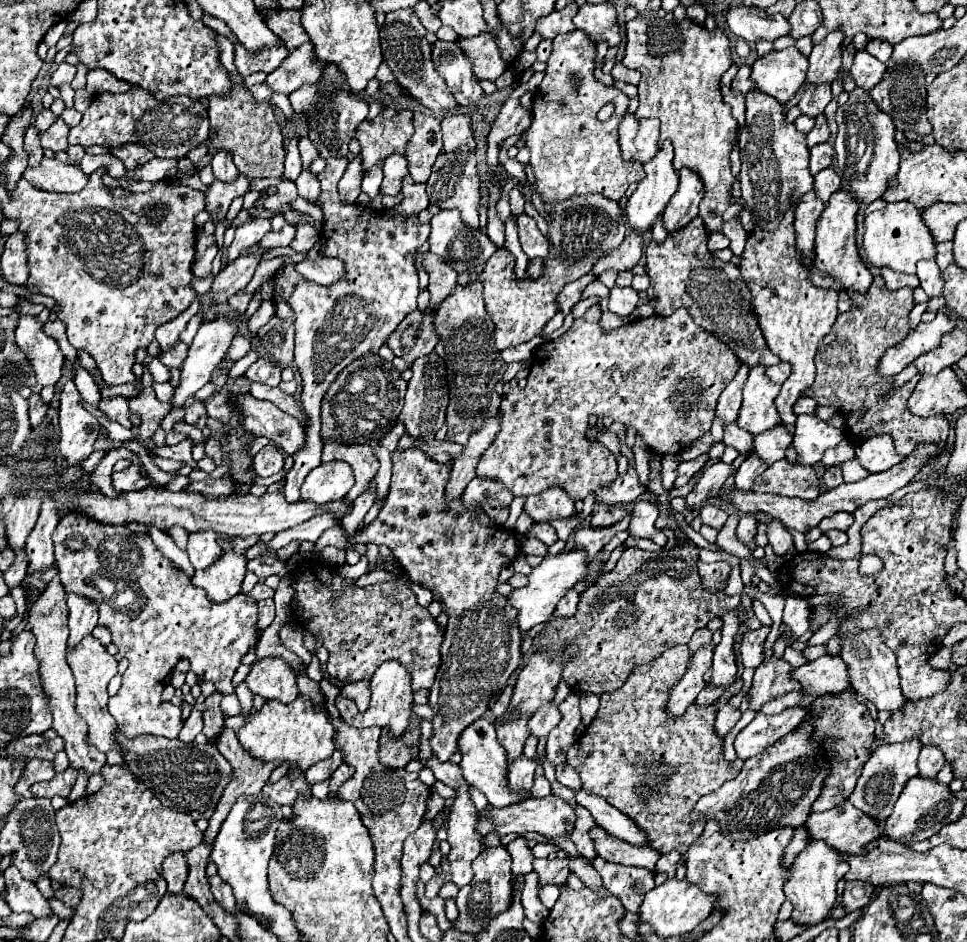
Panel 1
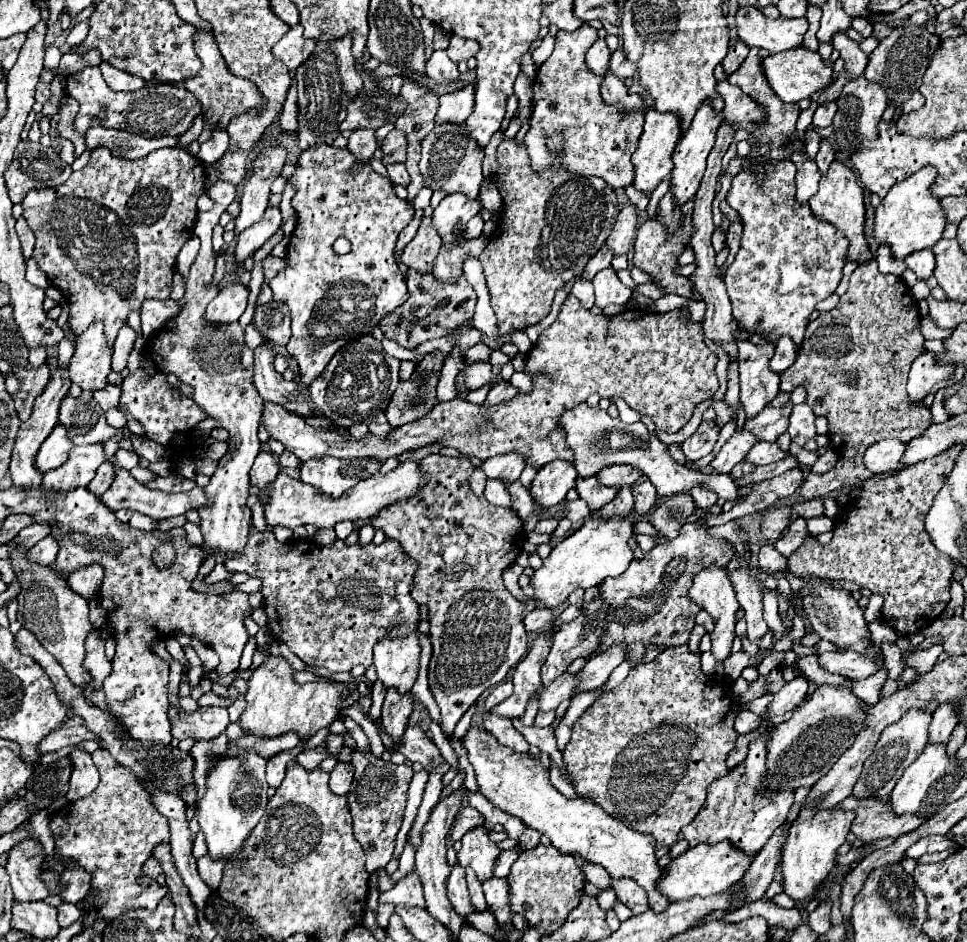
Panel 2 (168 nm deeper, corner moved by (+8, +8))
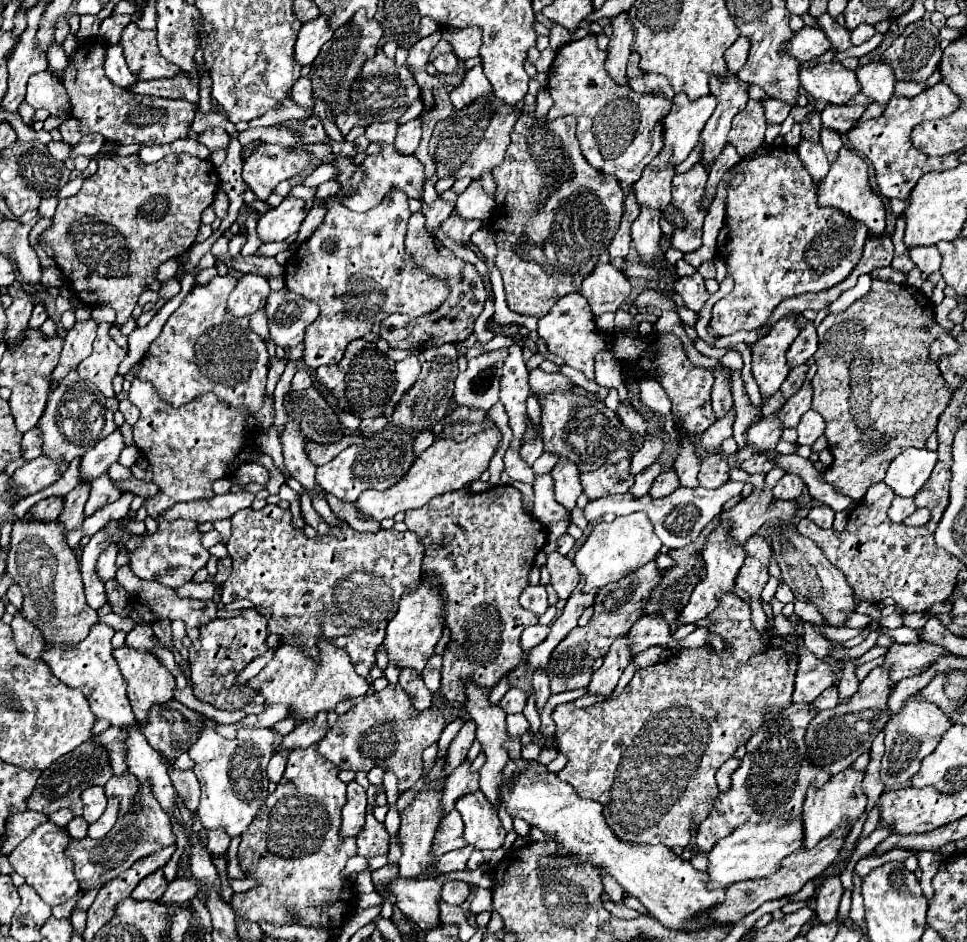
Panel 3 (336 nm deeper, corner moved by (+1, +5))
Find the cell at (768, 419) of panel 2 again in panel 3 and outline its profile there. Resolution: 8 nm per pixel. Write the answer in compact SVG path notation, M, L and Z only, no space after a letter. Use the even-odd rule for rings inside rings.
M804 381L804 385L800 387L800 391L796 395L792 395L782 411L780 411L780 421L784 427L796 427L800 417L812 407L812 387L810 381Z

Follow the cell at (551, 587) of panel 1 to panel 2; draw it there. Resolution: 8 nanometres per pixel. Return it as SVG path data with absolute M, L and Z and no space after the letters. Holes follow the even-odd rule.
M587 518L575 534L561 540L553 546L551 554L543 560L543 566L533 572L531 588L535 590L535 602L539 608L555 608L565 602L575 588L591 588L603 582L609 576L619 576L635 558L627 546L627 540L633 536L631 518Z

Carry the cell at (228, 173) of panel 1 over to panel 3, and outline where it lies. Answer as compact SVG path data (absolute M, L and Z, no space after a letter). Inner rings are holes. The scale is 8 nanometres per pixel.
M214 127L214 129L206 129L204 133L200 133L198 141L206 145L210 151L216 151L216 149L226 149L230 137L222 127Z

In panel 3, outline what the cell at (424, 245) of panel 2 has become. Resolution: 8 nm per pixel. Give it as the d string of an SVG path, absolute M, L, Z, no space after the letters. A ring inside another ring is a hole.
M436 199L432 205L422 203L422 211L424 211L424 217L426 217L428 233L434 233L442 225L442 221L448 217L448 213L452 213L452 209L454 209L454 205L446 203L442 199Z

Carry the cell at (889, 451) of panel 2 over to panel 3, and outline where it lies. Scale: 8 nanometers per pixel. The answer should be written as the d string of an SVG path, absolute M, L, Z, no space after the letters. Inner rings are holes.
M906 449L892 461L884 483L900 497L914 497L924 487L936 465L936 453L928 449Z

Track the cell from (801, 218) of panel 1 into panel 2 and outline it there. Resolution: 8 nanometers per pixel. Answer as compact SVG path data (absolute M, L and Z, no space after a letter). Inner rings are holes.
M801 154L801 158L791 158L797 166L797 176L795 176L795 182L797 182L797 192L795 192L795 198L799 204L807 204L809 198L813 194L817 194L819 190L819 170L817 170L817 164L815 160L807 160L805 154Z

